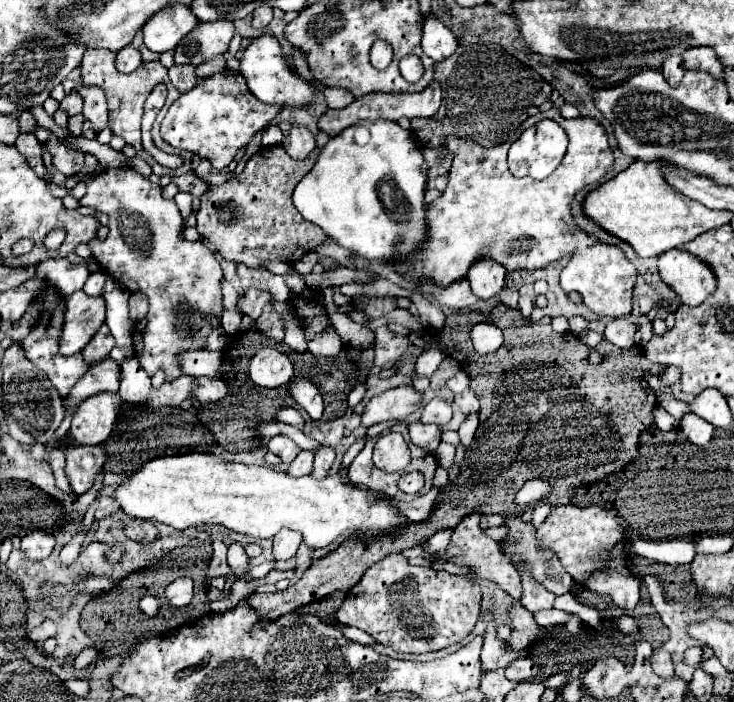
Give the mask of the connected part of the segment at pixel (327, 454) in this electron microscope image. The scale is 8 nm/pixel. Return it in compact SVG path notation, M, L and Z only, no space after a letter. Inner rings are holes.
M320 447L318 451L314 451L314 455L316 455L316 459L314 459L314 471L312 471L312 475L318 477L318 479L322 479L322 477L328 475L328 471L330 471L330 467L334 463L334 449Z

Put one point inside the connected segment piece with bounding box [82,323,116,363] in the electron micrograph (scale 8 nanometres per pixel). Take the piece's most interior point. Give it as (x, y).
(98, 349)

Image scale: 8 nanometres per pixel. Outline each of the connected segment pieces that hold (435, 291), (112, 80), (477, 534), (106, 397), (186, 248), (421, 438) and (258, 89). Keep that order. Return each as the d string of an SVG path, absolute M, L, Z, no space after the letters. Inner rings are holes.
M464 279L464 281L456 281L454 285L446 287L446 289L440 289L440 287L432 287L428 283L420 283L416 287L418 291L426 293L430 291L436 299L438 299L438 305L446 305L446 307L452 307L452 309L464 309L472 303L478 301L478 297L474 297L472 289L470 289L470 283Z
M88 49L88 51L84 53L84 59L82 59L82 83L84 83L84 85L98 85L98 87L104 89L104 93L106 93L106 97L108 97L108 111L110 111L108 127L112 129L114 135L124 137L126 143L134 145L134 147L136 147L136 153L138 153L142 159L146 159L146 161L150 163L150 167L152 167L154 173L158 173L160 177L162 177L162 175L174 177L174 175L180 176L185 173L190 173L190 171L194 171L196 167L198 167L198 163L200 163L200 157L198 157L198 155L190 153L189 151L174 149L174 147L166 145L164 140L161 139L161 123L171 104L180 97L180 93L178 93L172 83L168 81L168 69L166 69L160 61L142 63L142 65L140 65L136 71L132 71L132 73L118 73L116 67L114 67L114 53L112 53L112 51L104 51L104 49ZM158 83L164 83L169 93L164 107L158 113L157 119L153 124L151 130L152 139L154 139L154 143L156 143L158 149L162 149L162 151L166 151L166 153L174 153L174 155L178 154L184 158L184 164L177 169L166 169L166 167L158 165L158 163L142 149L142 143L140 143L140 119L142 119L142 111L144 111L144 101L146 101L146 97L150 95L150 91L152 91Z
M472 513L472 515L464 517L464 519L458 523L458 527L454 529L454 535L452 535L452 539L450 539L448 549L446 549L446 551L440 551L440 553L430 553L430 551L426 551L426 553L424 553L424 559L426 559L428 563L442 559L442 561L448 561L448 563L456 563L456 565L460 565L460 567L468 567L470 571L476 571L478 577L496 583L502 591L506 591L506 593L512 595L514 599L520 599L520 595L522 595L520 575L516 573L514 565L504 557L504 553L498 549L498 543L482 533L482 529L478 527L478 521L480 521L480 515L478 515L478 513Z
M100 393L86 399L72 417L72 437L80 445L104 443L118 417L120 403L118 393Z
M110 167L104 169L104 173L92 177L86 181L86 195L80 199L80 203L84 207L92 207L100 213L108 215L108 235L106 239L94 239L88 243L94 259L104 267L106 273L110 273L118 283L122 283L122 287L126 287L128 291L142 291L148 295L150 299L150 311L148 315L136 323L136 331L134 331L134 349L136 349L136 359L140 361L142 369L148 375L154 375L156 371L164 371L166 373L166 381L172 381L176 377L180 377L180 367L178 367L178 355L182 351L190 351L190 349L210 349L210 351L222 351L226 345L226 335L224 329L212 329L210 323L198 321L202 317L202 313L222 313L222 295L220 295L220 281L222 281L222 269L220 263L216 261L214 253L202 243L202 241L186 241L180 239L180 227L182 227L182 217L180 211L176 207L176 203L172 199L164 199L160 189L150 189L148 191L148 179L142 177L140 173L136 173L130 167ZM184 301L184 305L194 305L192 313L196 319L184 321L184 311L176 309L180 307ZM176 323L180 323L184 329L192 331L192 337L180 337L180 329L176 329Z
M412 423L410 425L410 439L416 447L428 451L428 453L434 453L438 449L438 443L440 443L440 433L442 429L438 425L426 425L426 423Z
M260 35L260 37L250 41L250 45L244 49L244 55L240 59L240 73L244 75L246 85L252 91L252 95L258 97L260 101L266 101L266 103L280 103L280 105L286 105L286 107L300 107L302 103L310 101L314 97L314 93L318 91L312 83L298 77L286 65L286 61L282 57L280 43L274 35Z

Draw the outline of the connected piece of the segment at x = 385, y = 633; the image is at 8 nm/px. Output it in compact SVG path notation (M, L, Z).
M390 553L374 563L360 583L346 593L336 619L366 631L376 643L388 645L398 653L420 655L446 649L468 637L480 617L480 597L480 587L464 577L430 567L414 567L400 553Z

